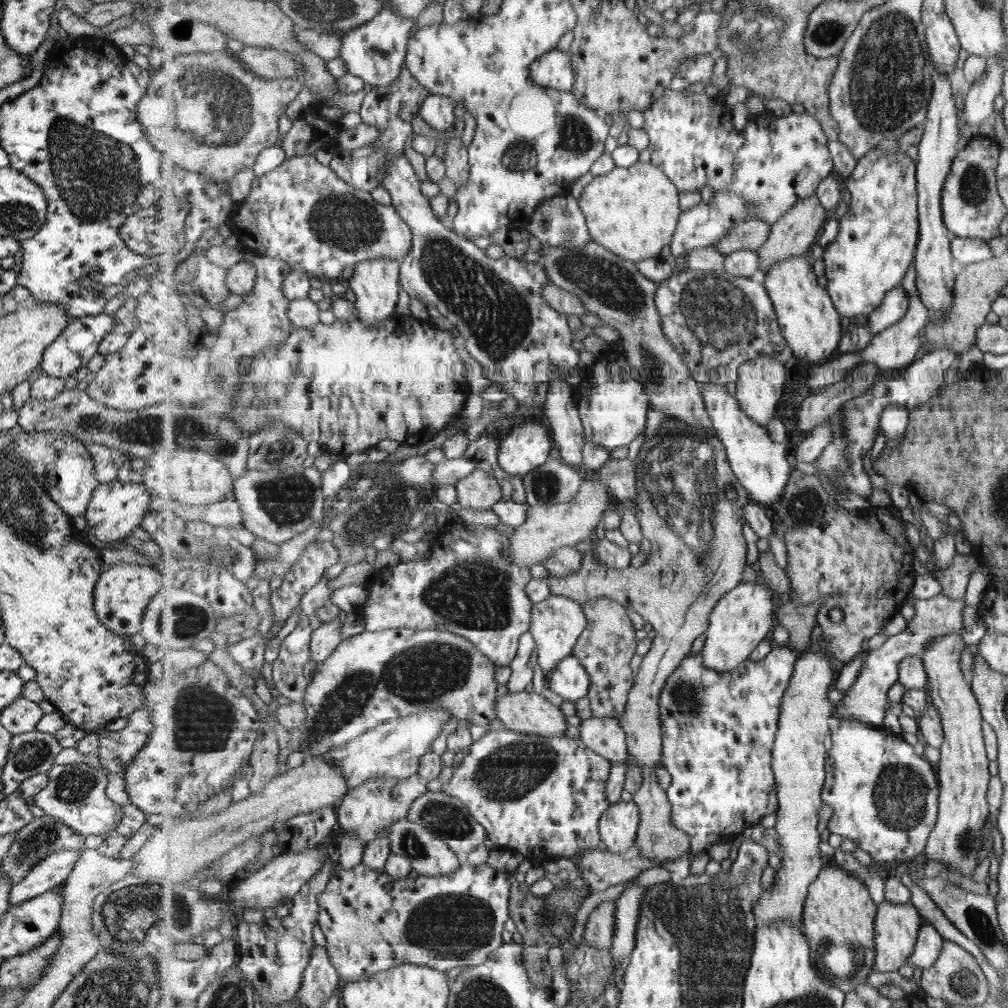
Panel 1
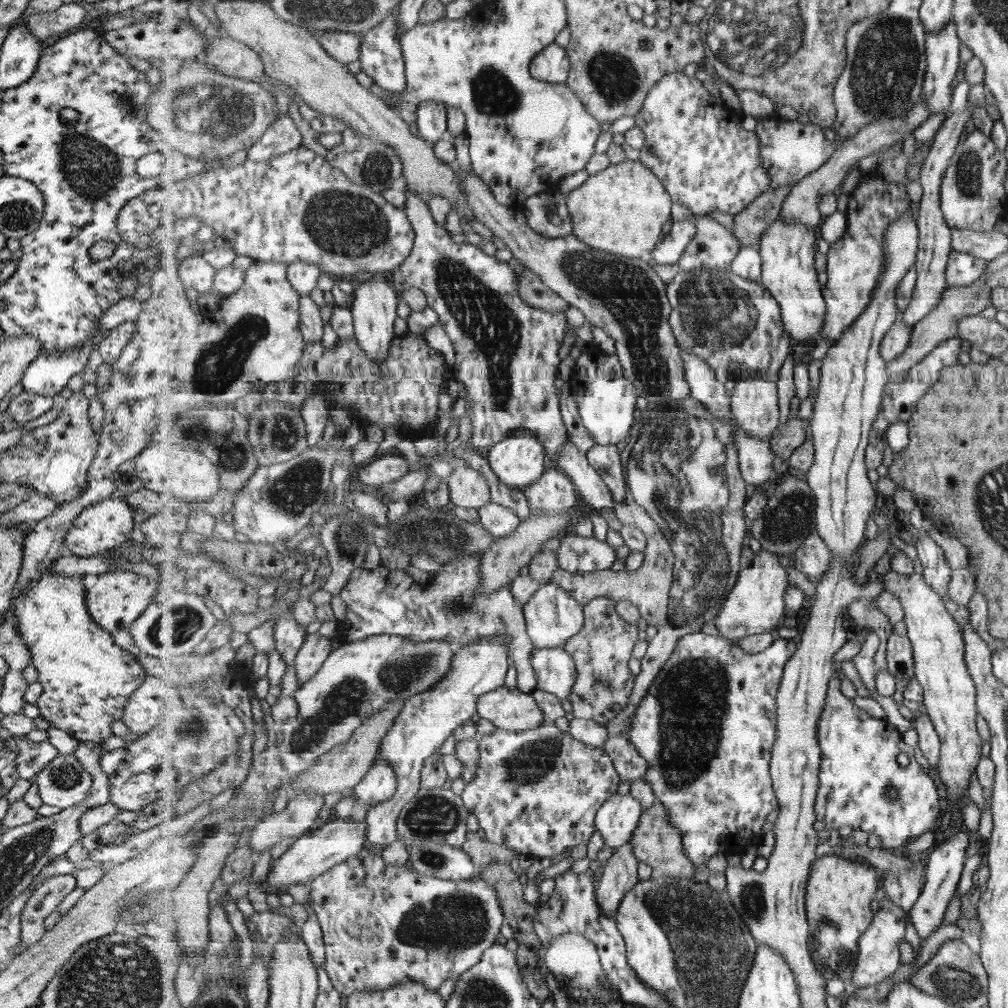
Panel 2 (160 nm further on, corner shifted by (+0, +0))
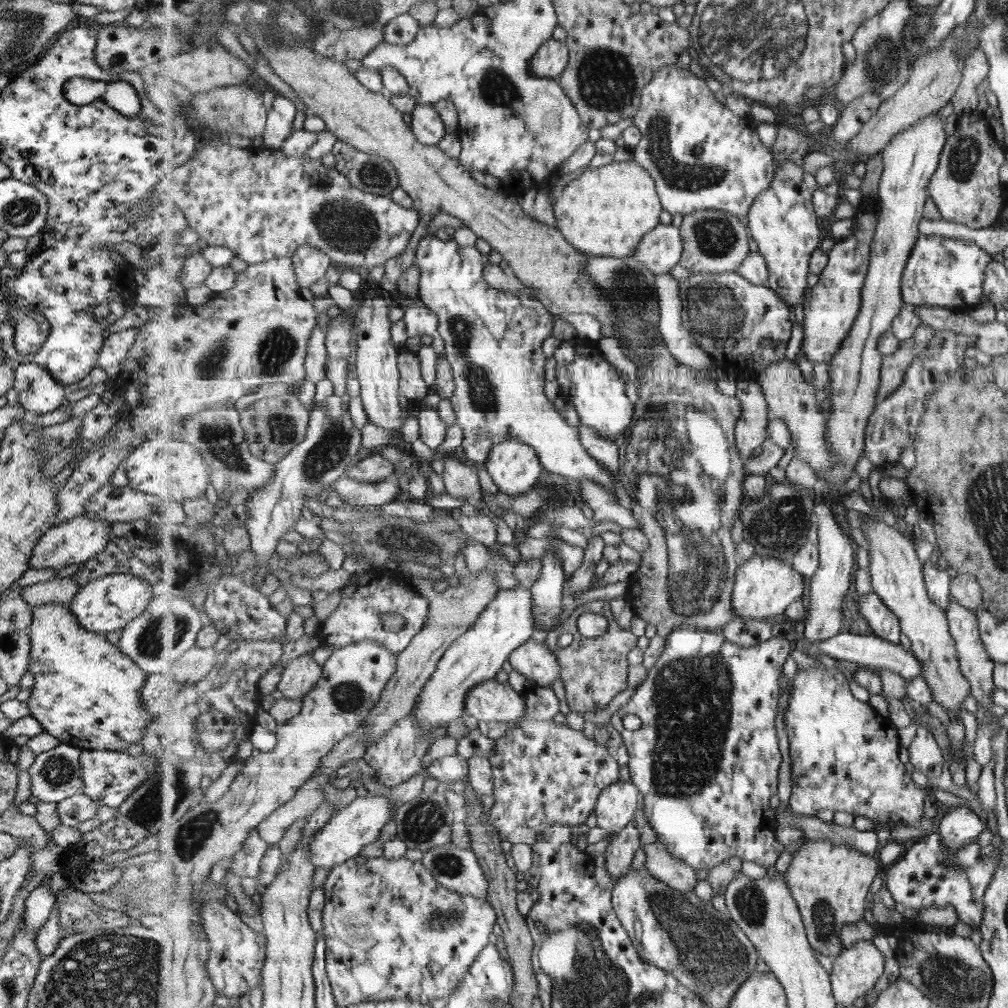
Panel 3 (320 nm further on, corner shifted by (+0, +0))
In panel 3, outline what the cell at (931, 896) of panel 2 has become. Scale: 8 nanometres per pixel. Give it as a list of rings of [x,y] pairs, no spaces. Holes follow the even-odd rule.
[[[969,805],[950,806],[940,820],[940,834],[949,849],[963,850],[974,844],[977,836],[986,829],[984,818]]]

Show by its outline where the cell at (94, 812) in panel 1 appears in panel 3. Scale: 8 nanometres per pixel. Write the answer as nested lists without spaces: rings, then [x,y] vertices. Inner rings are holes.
[[[60,743],[52,750],[37,754],[29,766],[31,795],[41,802],[58,803],[80,792],[82,780],[79,767],[80,750]]]

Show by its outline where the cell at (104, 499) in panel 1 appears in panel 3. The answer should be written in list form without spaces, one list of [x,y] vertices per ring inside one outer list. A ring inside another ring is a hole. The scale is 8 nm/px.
[[[86,515],[66,520],[59,524],[53,524],[45,534],[41,536],[31,549],[28,558],[28,568],[52,568],[58,570],[71,564],[84,563],[86,560],[93,558],[94,554],[101,552],[103,547],[109,542],[112,535],[109,535],[109,526],[111,522],[99,520],[98,518],[89,518]]]

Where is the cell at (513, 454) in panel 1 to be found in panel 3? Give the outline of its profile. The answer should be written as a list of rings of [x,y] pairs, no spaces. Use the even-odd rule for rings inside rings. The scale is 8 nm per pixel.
[[[516,439],[495,445],[484,466],[498,491],[507,495],[529,493],[543,474],[535,447]]]

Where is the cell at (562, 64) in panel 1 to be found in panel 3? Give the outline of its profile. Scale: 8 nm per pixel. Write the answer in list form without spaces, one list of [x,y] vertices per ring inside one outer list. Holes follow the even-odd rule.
[[[551,37],[531,61],[536,75],[559,80],[570,62],[570,47],[566,42]]]

